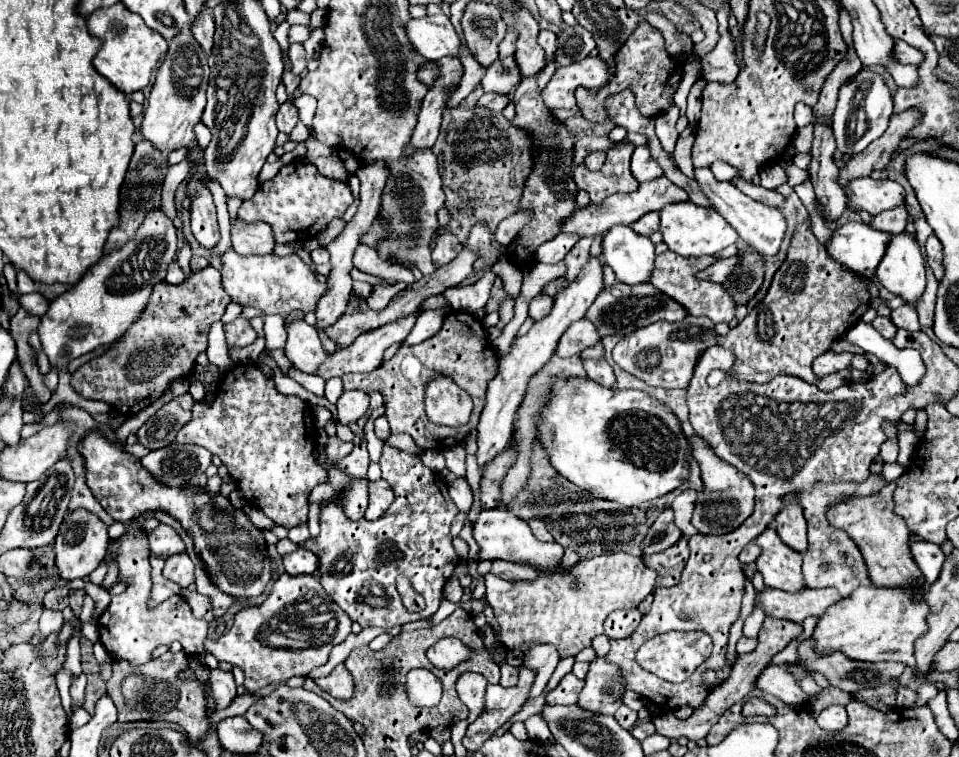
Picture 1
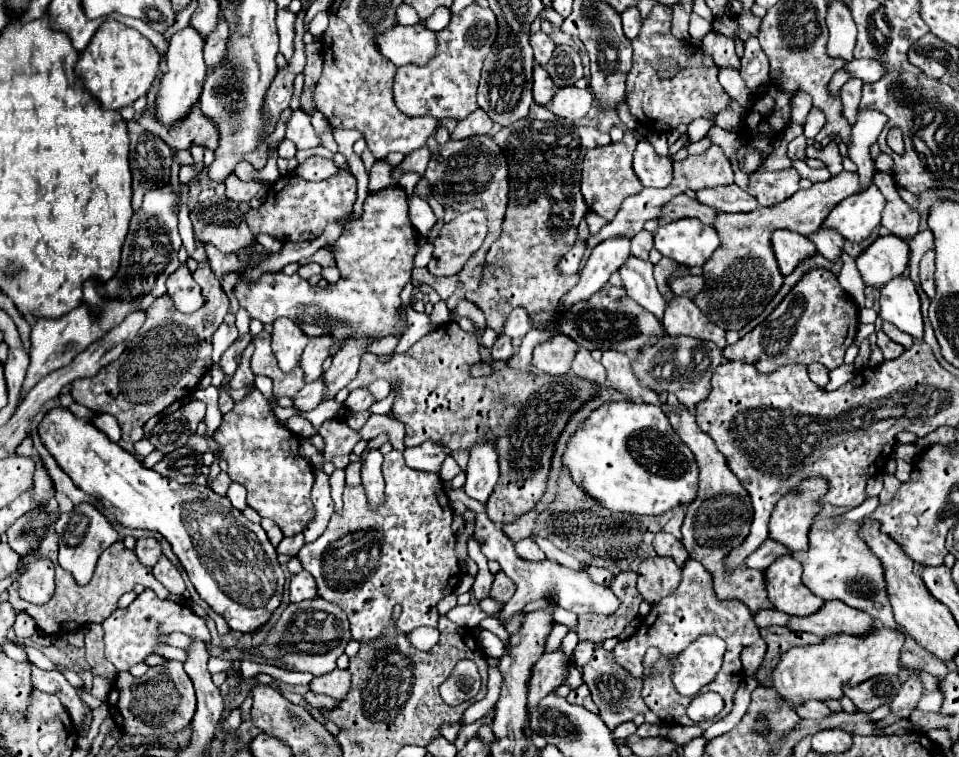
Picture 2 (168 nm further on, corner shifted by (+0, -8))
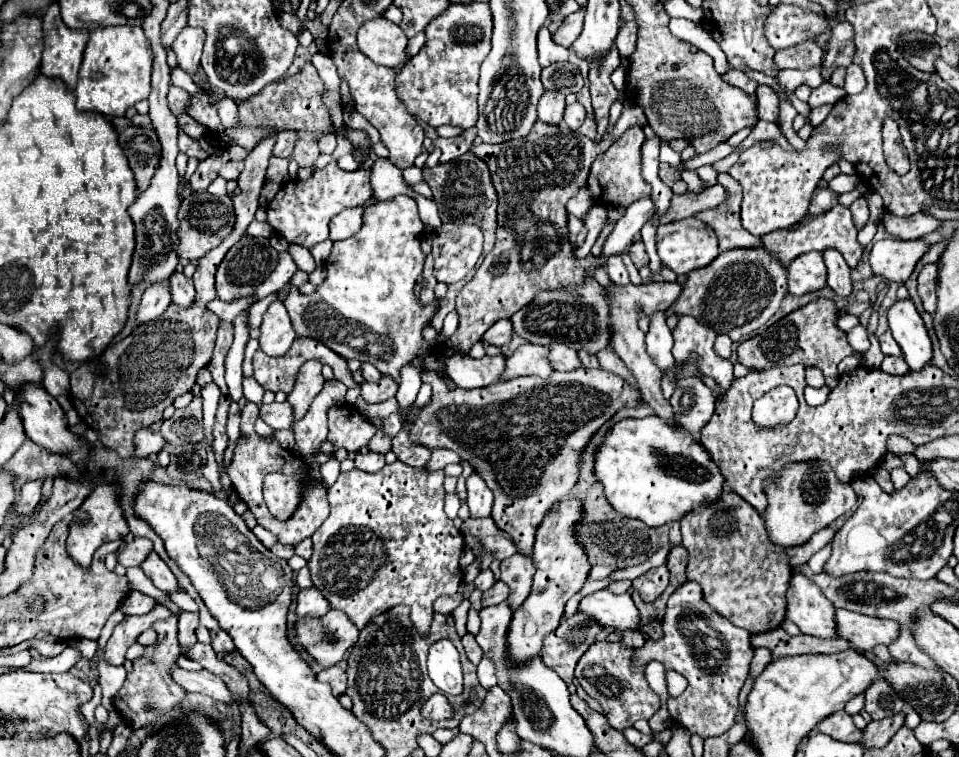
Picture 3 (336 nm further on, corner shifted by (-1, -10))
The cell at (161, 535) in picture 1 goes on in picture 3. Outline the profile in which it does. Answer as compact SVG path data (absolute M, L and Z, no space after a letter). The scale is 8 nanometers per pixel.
M135 538L133 542L125 544L119 548L117 552L117 562L125 568L131 566L141 566L141 562L145 560L145 556L153 550L153 544L149 538Z

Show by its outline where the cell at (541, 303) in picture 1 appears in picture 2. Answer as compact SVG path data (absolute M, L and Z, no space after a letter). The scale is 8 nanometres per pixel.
M516 308L510 312L506 326L504 326L504 334L510 338L522 338L528 330L532 328L532 318L524 308Z

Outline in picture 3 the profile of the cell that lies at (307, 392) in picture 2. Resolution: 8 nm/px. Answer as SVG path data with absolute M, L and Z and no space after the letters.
M273 402L273 404L263 404L261 410L259 410L259 416L261 416L261 420L267 422L273 430L279 430L279 428L289 428L289 426L291 426L293 410L289 408L287 402L283 402L283 404Z

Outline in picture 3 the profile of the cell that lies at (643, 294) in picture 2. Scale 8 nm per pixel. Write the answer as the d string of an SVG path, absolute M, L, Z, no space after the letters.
M663 312L653 314L653 320L651 320L651 326L649 326L645 342L647 342L647 354L651 356L651 360L655 362L655 366L661 372L671 370L673 364L675 364L673 354L671 354L673 336L671 336L671 330L667 328Z

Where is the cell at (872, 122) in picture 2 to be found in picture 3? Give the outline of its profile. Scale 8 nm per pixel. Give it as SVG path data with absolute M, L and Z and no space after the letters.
M865 198L855 200L855 202L851 204L851 208L849 208L849 210L853 212L853 224L857 224L857 230L861 230L861 228L867 224L867 220L869 220L867 200L865 200Z

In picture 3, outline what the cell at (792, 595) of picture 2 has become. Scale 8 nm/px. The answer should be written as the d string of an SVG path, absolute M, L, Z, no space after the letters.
M803 574L791 578L787 590L787 620L795 622L807 636L837 638L835 606L823 596L817 584Z

